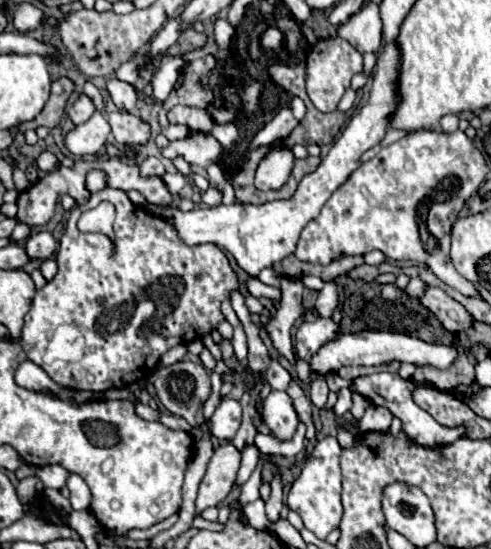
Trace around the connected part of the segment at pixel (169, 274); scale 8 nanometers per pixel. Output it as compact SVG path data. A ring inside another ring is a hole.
M103 188L93 194L87 204L75 206L71 210L67 228L63 232L59 252L55 254L57 274L47 282L33 298L31 310L25 316L25 326L21 334L21 346L25 348L29 360L39 364L57 384L73 390L107 392L111 388L127 388L129 384L151 374L159 358L177 344L187 344L211 334L223 320L221 302L229 300L233 290L241 288L237 272L231 268L225 252L215 244L187 246L179 240L175 228L167 224L161 216L151 216L143 206L135 206L123 190ZM111 200L117 210L113 230L115 248L105 234L99 232L79 232L77 220L85 210L93 210L99 202ZM61 324L77 326L85 336L85 356L79 362L67 364L43 364L43 354L53 338L53 332Z

